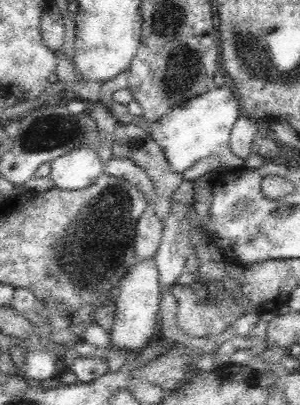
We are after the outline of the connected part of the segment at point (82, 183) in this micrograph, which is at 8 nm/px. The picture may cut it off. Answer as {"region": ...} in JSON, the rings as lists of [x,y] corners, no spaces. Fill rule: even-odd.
{"region":[[[80,147],[51,161],[47,185],[70,192],[94,184],[104,169],[96,149]]]}

